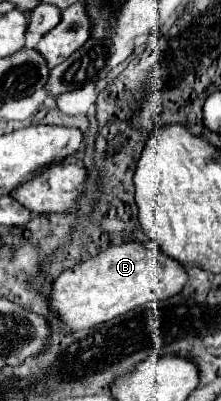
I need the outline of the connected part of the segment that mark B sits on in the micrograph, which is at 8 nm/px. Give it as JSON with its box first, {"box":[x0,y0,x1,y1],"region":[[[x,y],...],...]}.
{"box":[49,243,185,333],"region":[[[123,243],[63,271],[53,283],[49,309],[57,315],[65,333],[81,331],[115,319],[149,301],[169,299],[181,291],[185,281],[185,269],[171,257],[161,251],[151,251],[141,243]]]}

